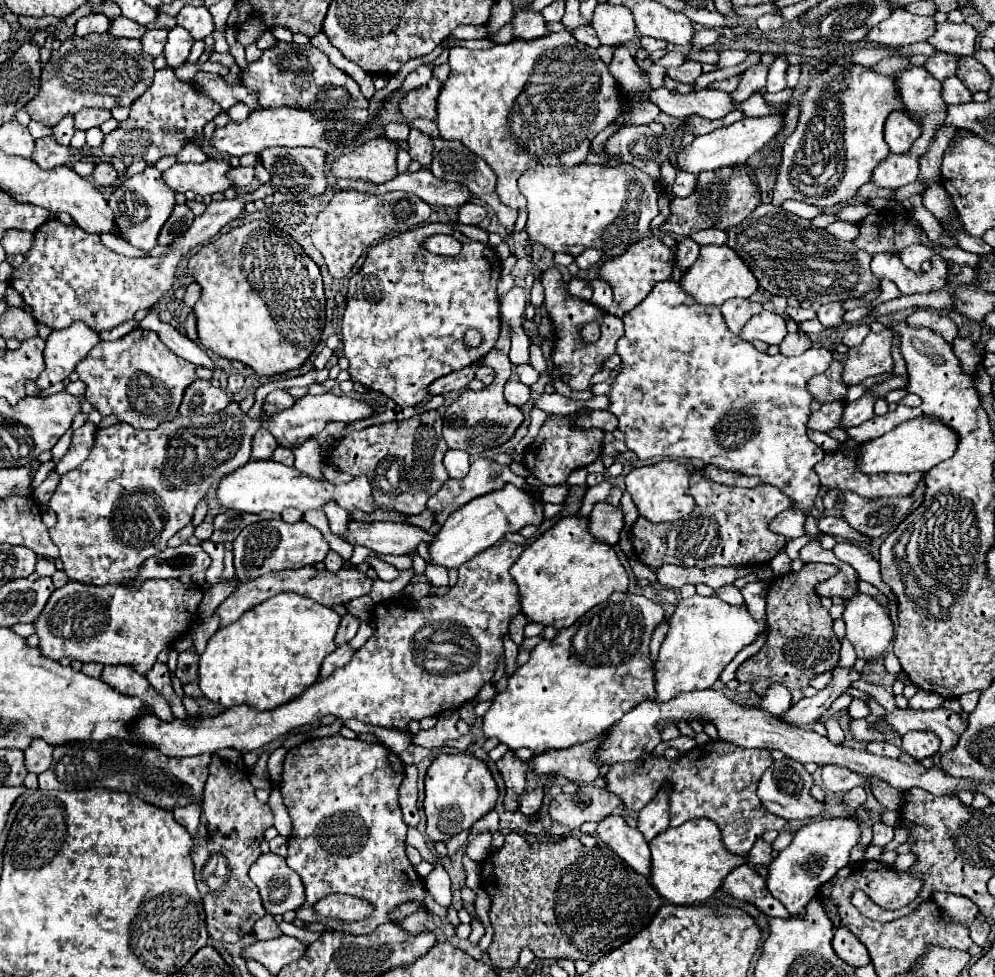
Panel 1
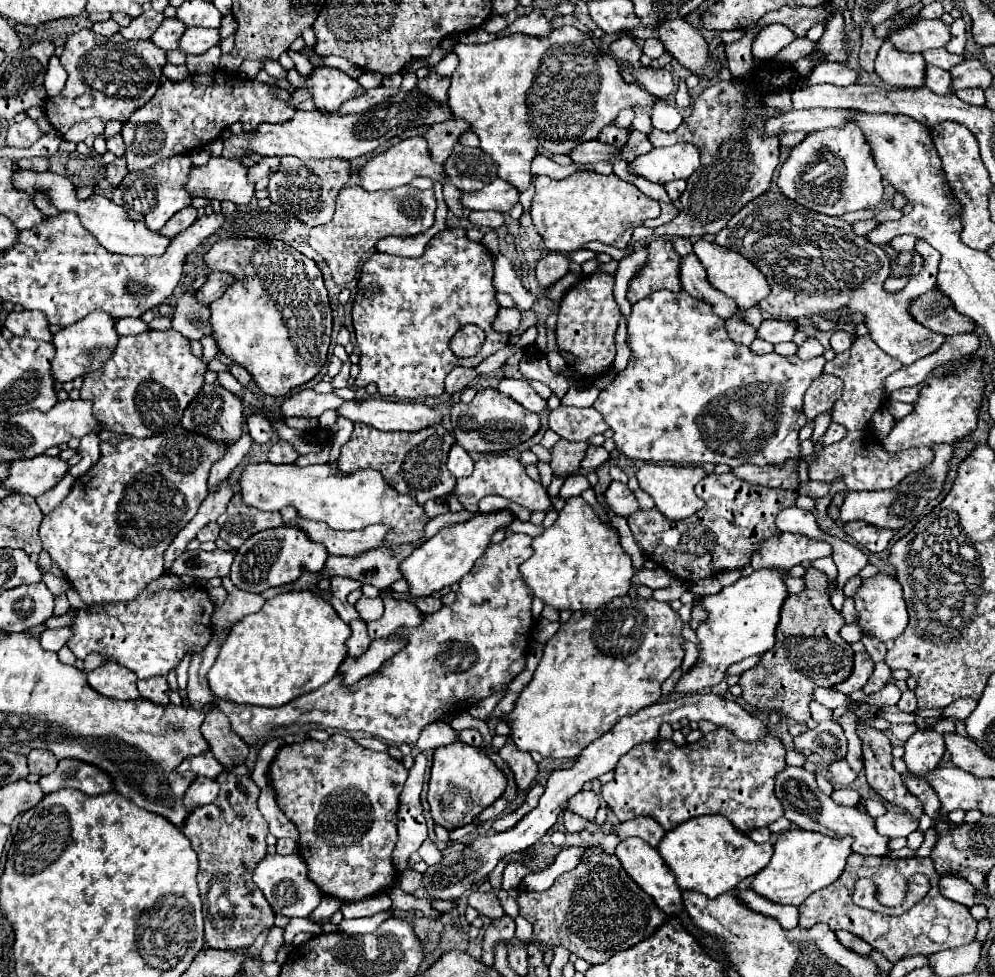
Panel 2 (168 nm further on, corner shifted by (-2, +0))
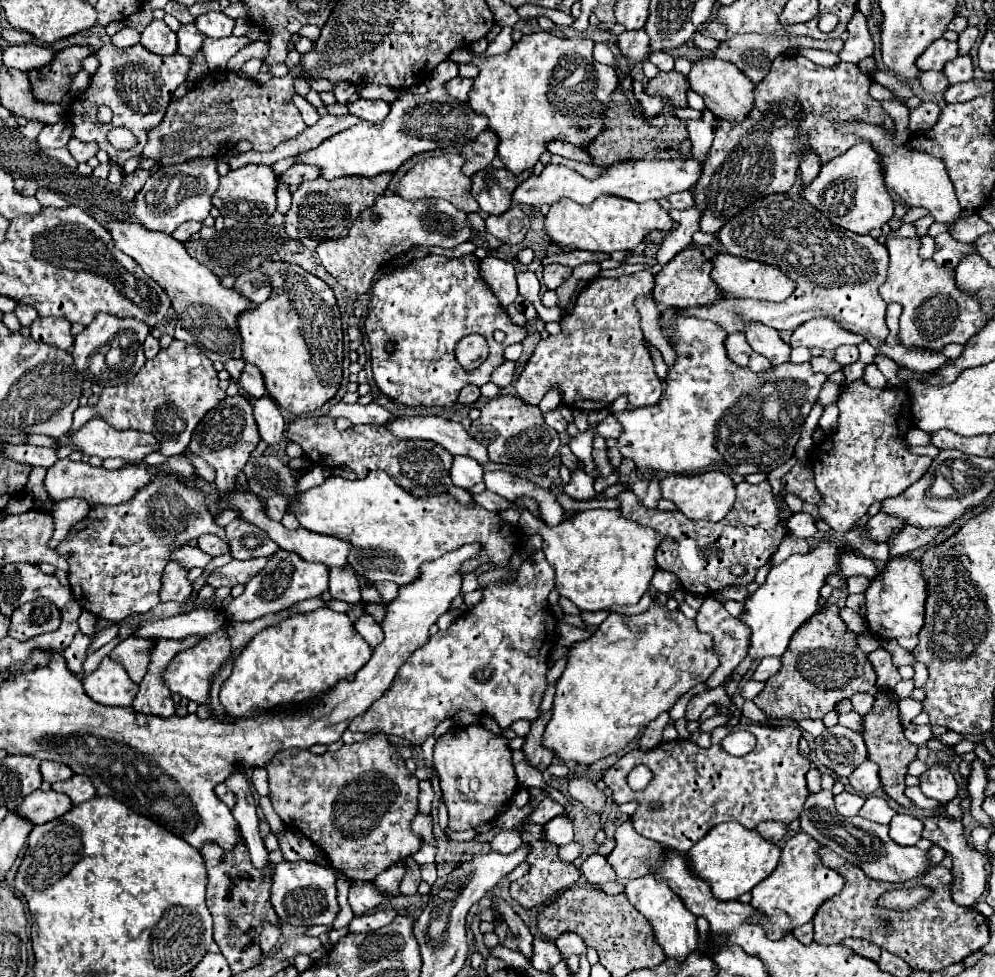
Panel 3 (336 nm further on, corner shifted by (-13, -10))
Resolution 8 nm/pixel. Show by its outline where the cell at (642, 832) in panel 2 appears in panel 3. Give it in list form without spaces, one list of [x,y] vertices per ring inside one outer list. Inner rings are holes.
[[[628,818],[616,828],[616,848],[608,856],[608,864],[616,874],[616,882],[626,884],[628,880],[646,876],[650,866],[660,860],[658,856],[662,856],[662,850],[666,850],[666,846],[640,836]]]

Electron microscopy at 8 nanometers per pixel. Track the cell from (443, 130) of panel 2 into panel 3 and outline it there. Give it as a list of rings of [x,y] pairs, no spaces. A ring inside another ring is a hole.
[[[490,130],[482,132],[472,144],[464,146],[462,152],[462,156],[466,158],[466,164],[462,168],[464,174],[472,176],[474,172],[486,170],[496,156],[496,148],[498,148],[498,136],[494,136],[494,132]]]

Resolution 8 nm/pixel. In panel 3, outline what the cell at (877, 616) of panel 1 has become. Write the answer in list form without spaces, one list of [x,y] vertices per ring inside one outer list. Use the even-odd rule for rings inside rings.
[[[892,558],[882,572],[876,574],[866,596],[866,624],[872,634],[880,640],[894,640],[900,636],[916,636],[924,624],[926,606],[926,578],[922,576],[920,560],[914,558]]]

